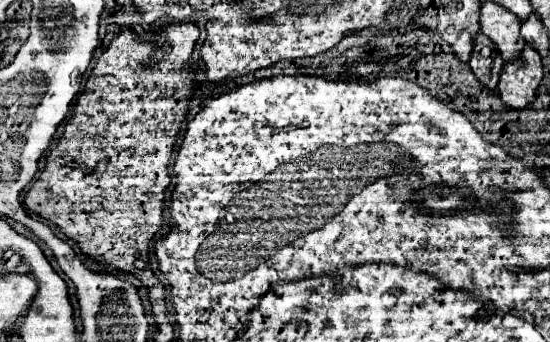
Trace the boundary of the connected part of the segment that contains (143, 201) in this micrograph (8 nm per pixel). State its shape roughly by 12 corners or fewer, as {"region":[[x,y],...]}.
{"region":[[180,126],[64,129],[24,201],[84,255],[150,269]]}

